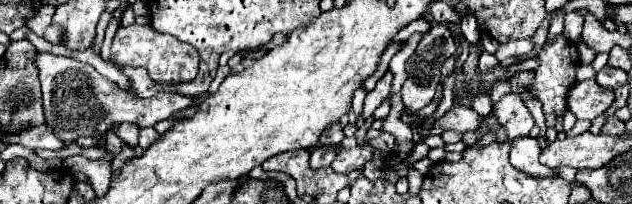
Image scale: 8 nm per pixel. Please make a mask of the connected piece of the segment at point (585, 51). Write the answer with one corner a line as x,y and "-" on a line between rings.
583,39
577,41
577,49
579,49
579,55
581,55
581,63
583,63
583,65
591,65
593,59
597,57
597,51
591,49

